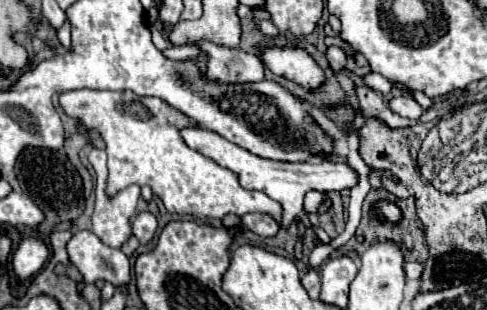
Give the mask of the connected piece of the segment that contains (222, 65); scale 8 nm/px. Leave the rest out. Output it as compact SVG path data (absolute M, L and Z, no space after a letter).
M219 45L209 47L207 77L213 83L255 83L263 81L263 63L241 49L225 49Z

